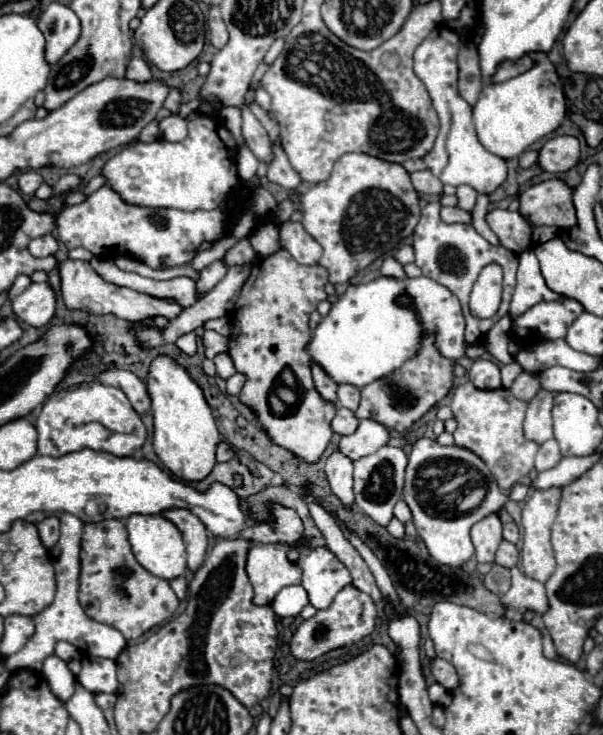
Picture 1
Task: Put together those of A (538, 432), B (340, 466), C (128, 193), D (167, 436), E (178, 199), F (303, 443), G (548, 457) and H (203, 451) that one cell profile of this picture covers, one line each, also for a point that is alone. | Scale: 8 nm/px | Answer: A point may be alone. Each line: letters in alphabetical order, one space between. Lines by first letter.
A
B
C E
D H
F
G

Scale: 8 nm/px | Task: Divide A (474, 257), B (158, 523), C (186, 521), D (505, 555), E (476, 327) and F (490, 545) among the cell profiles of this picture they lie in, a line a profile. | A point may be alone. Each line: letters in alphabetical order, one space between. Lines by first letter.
A E
B
C
D
F

